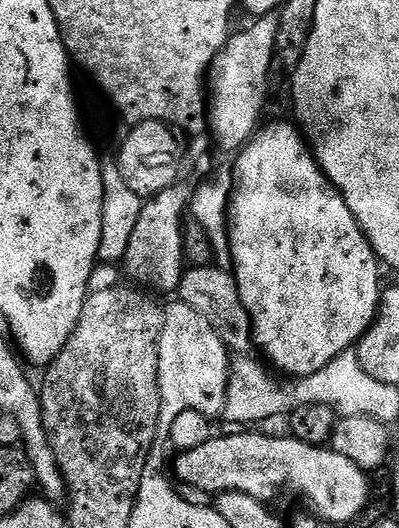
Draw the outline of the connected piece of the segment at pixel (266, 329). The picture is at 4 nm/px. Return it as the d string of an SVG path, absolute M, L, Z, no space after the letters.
M290 122L291 124L268 123L238 152L238 161L234 169L236 182L233 194L230 196L228 212L228 255L230 259L234 258L232 274L234 282L238 285L238 293L242 298L242 305L247 314L250 315L252 339L256 344L257 350L259 347L270 358L271 364L269 363L269 366L275 372L283 371L284 374L282 375L286 377L299 377L314 374L318 370L324 369L334 359L343 358L369 329L378 312L380 296L378 267L380 268L380 260L374 253L374 246L366 239L366 234L363 233L361 225L356 221L356 217L348 209L344 197L330 184L330 178L322 172L317 159L314 158L314 152L310 150L301 130L293 122Z

